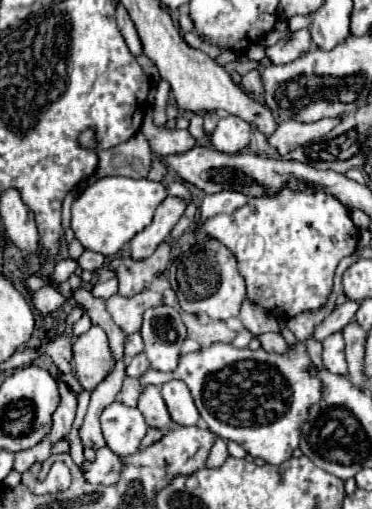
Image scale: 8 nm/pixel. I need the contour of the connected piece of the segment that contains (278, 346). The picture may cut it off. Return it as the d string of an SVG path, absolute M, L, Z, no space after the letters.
M261 333L261 335L255 335L255 339L269 353L287 353L289 351L289 345L285 343L285 339L279 333Z

